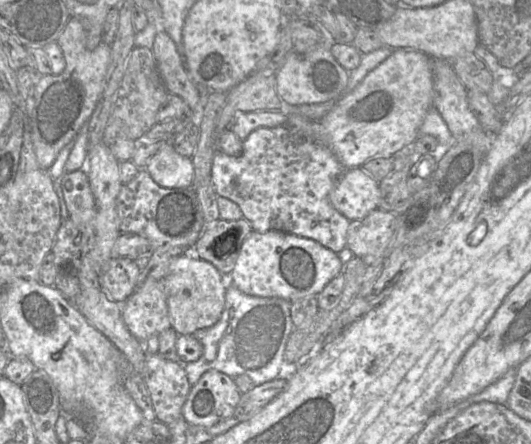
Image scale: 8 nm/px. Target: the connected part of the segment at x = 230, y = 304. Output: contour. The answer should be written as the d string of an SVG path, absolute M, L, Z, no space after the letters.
M227 276L225 305L220 319L213 326L199 329L193 334L201 343L203 353L198 360L185 364L189 384L195 385L209 370L225 373L232 378L247 375L255 386L284 375L284 351L293 329L290 301L247 295Z

